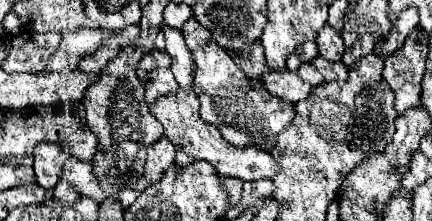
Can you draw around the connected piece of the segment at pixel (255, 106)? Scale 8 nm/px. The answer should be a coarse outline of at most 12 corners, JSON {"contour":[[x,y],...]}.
{"contour":[[196,19],[200,115],[234,147],[270,151],[294,109],[252,85]]}

